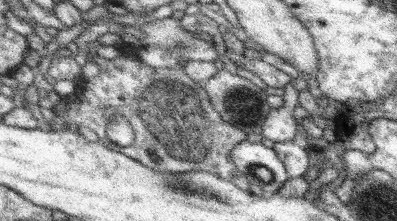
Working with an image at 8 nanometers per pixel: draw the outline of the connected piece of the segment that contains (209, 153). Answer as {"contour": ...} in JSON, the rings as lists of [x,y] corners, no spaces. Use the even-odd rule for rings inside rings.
{"contour":[[[122,46],[118,49],[120,54],[112,60],[96,59],[101,72],[86,80],[82,94],[62,96],[62,102],[52,109],[55,123],[50,129],[61,131],[68,129],[68,124],[88,126],[104,146],[139,160],[148,168],[164,172],[208,170],[224,180],[231,180],[238,188],[250,191],[247,176],[231,159],[232,149],[245,140],[247,134],[226,122],[212,108],[208,94],[184,70],[184,61],[176,68],[154,68],[139,59],[136,48]],[[114,118],[126,118],[131,124],[135,132],[132,144],[120,147],[107,137],[107,124]]]}

